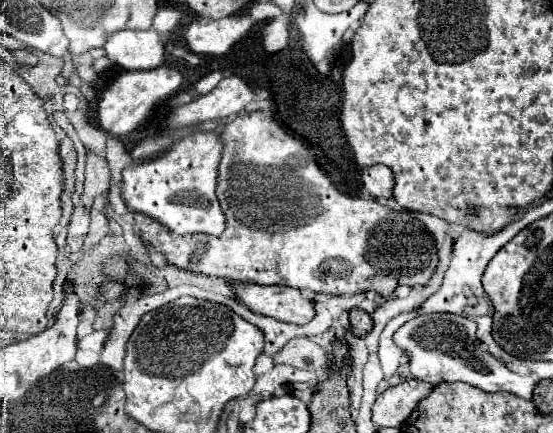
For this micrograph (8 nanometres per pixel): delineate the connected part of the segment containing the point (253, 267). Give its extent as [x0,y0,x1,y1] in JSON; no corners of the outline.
[133,112,437,296]

